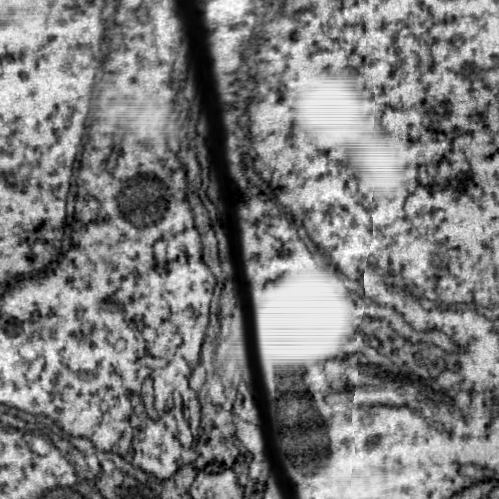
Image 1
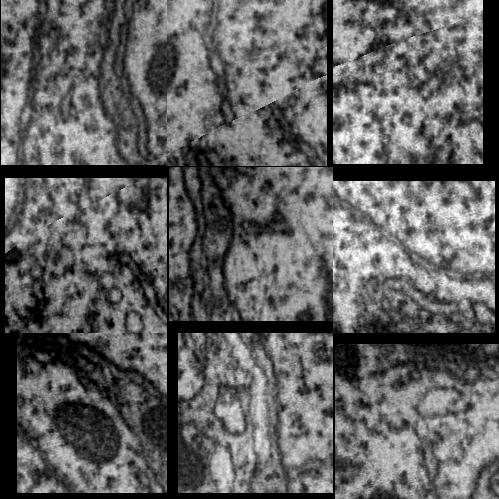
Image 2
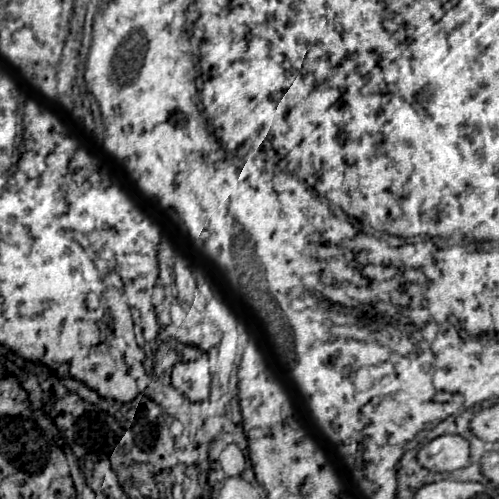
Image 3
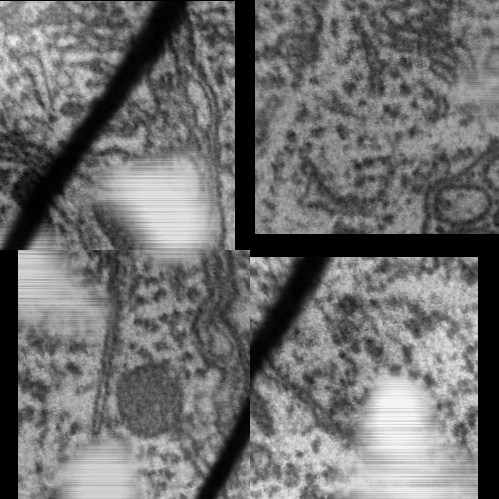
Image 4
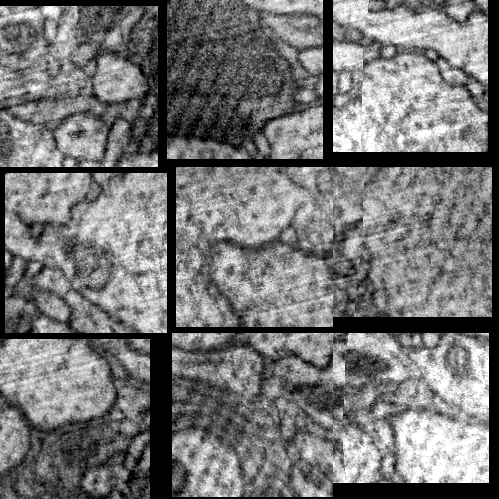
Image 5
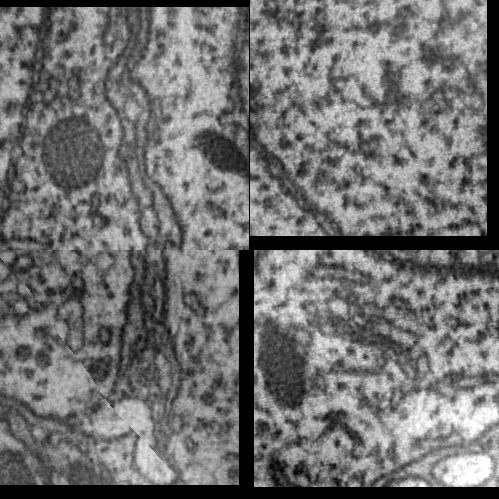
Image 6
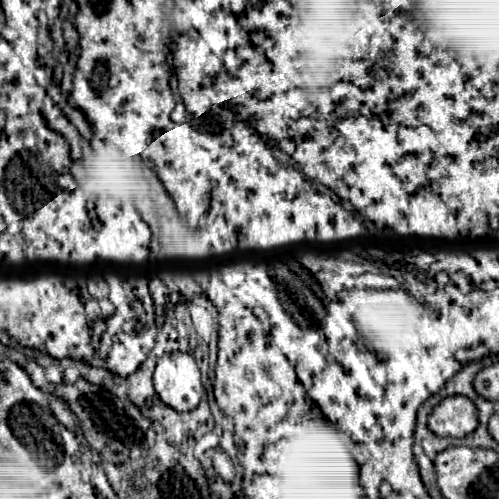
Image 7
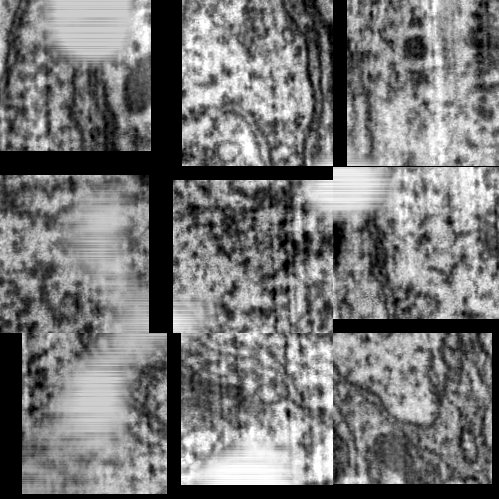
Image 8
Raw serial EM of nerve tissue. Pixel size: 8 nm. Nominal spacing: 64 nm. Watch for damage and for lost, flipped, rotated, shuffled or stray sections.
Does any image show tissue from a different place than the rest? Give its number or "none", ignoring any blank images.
5

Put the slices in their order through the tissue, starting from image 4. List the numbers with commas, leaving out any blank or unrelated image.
4, 6, 7, 1, 3, 2, 8

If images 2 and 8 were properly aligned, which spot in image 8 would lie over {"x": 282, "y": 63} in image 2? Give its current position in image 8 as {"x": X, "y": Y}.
{"x": 450, "y": 251}

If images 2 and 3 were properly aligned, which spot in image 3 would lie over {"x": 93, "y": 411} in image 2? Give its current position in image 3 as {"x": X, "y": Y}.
{"x": 25, "y": 417}

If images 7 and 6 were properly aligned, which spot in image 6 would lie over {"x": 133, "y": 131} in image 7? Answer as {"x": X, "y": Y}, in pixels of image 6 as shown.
{"x": 182, "y": 124}

